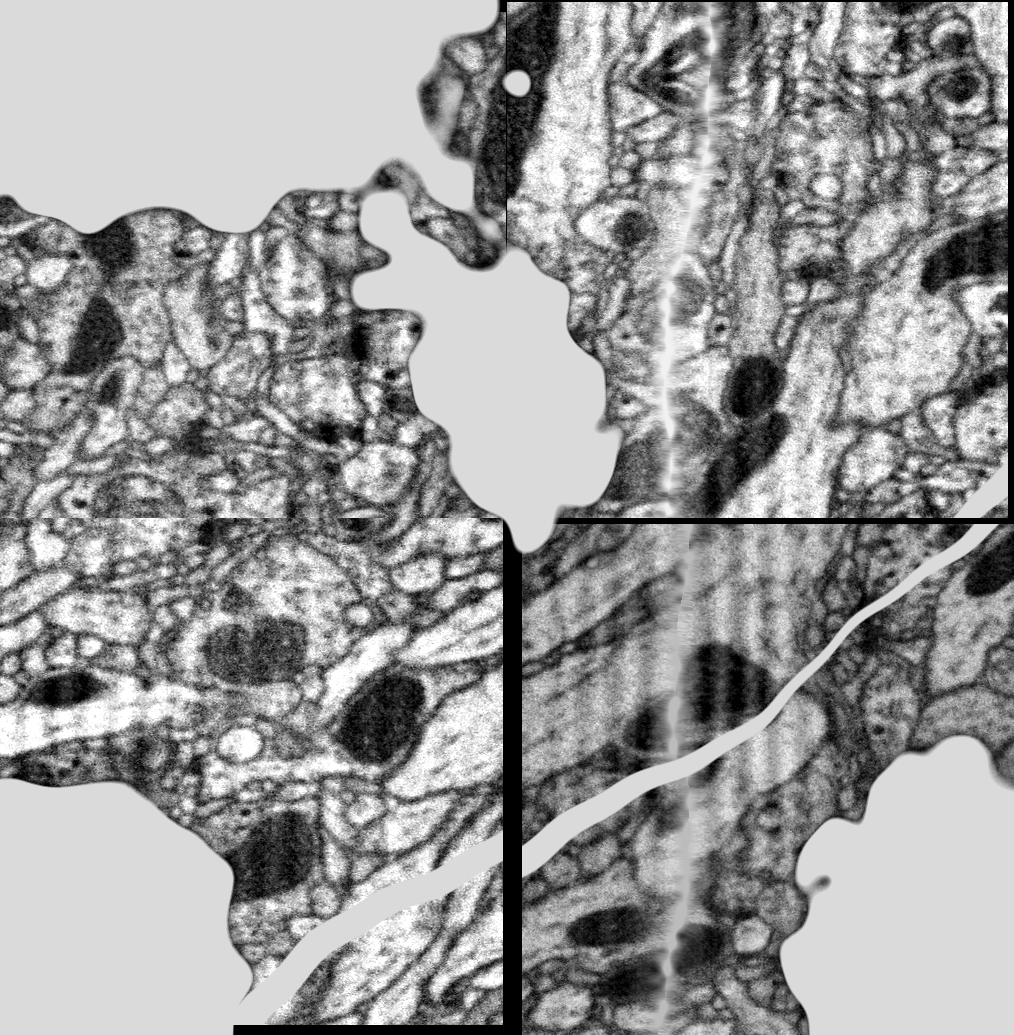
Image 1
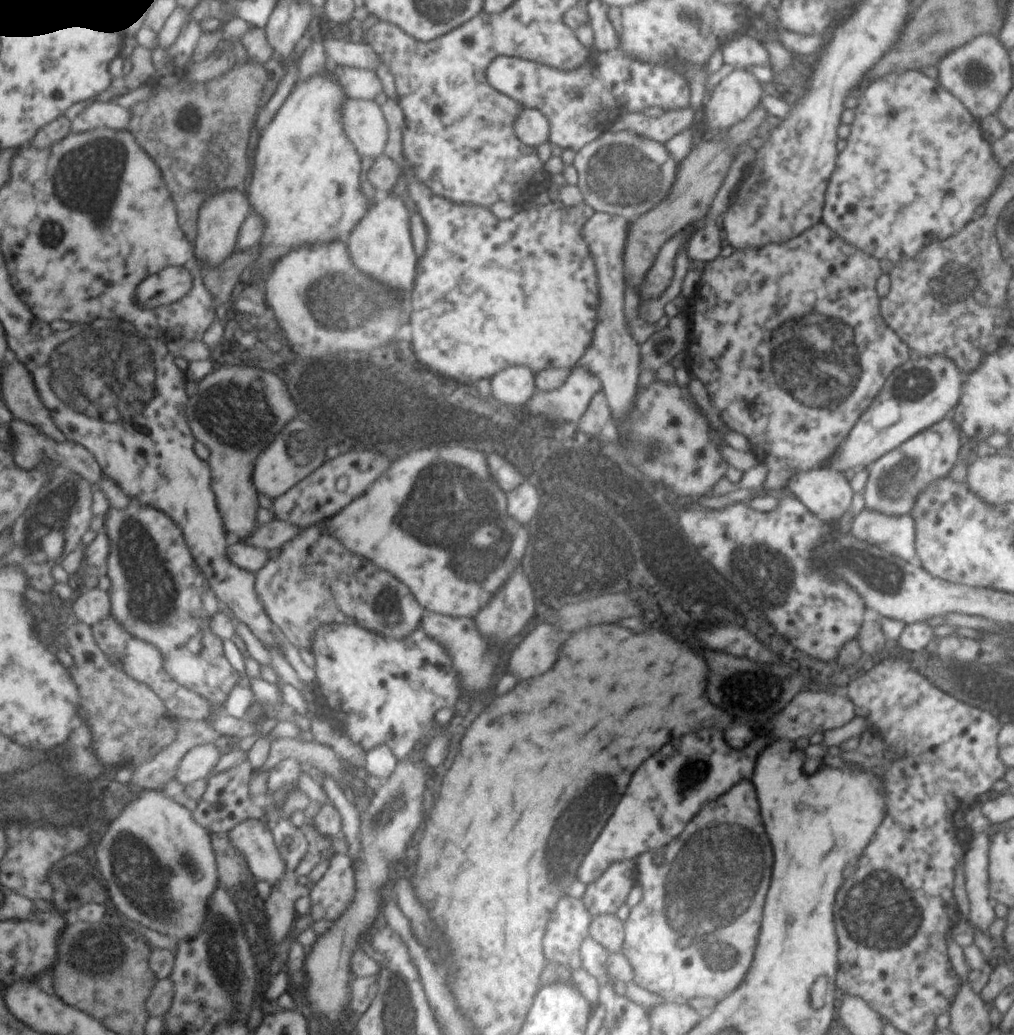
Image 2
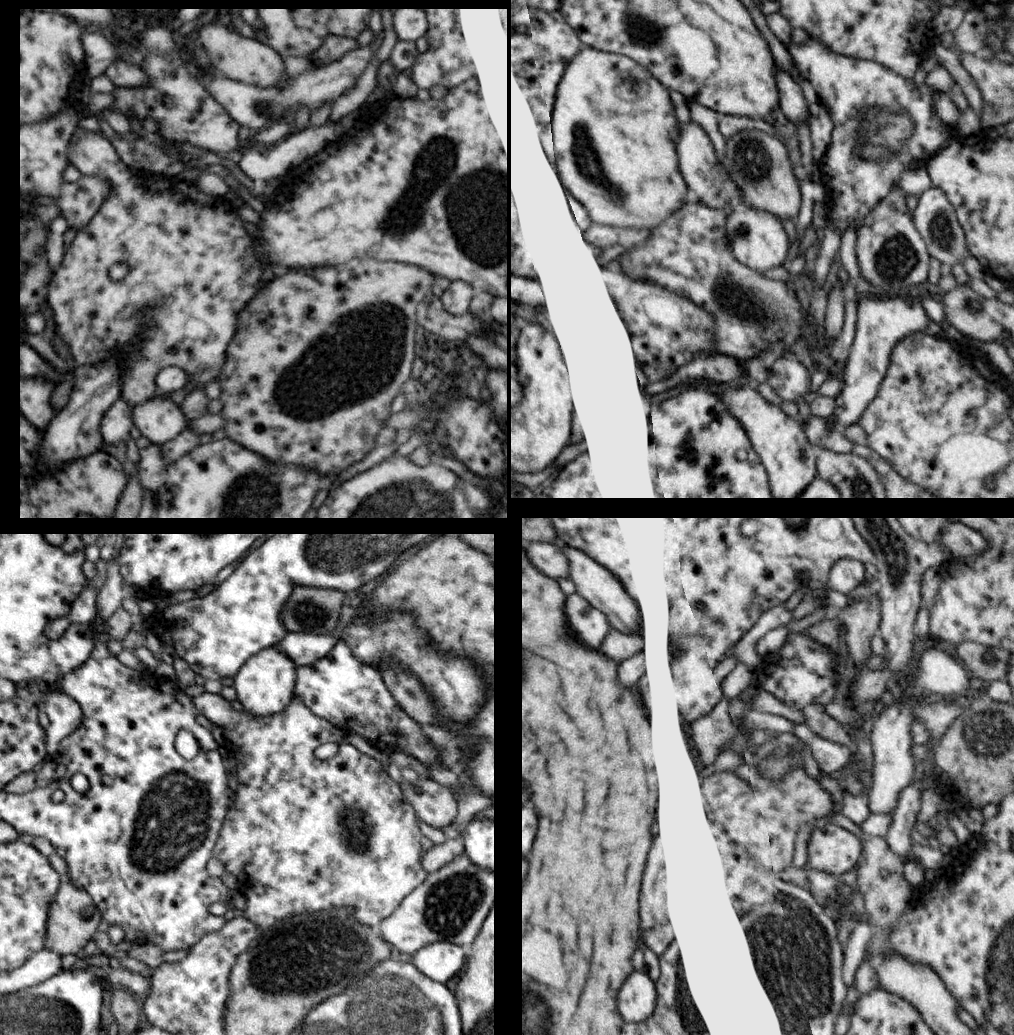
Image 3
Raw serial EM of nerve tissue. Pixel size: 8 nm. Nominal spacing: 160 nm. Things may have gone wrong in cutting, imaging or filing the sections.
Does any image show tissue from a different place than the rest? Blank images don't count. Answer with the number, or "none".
1

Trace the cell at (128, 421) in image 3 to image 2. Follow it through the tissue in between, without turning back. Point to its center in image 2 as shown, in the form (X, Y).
(894, 534)

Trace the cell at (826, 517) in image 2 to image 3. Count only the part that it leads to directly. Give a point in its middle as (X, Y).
(159, 419)

